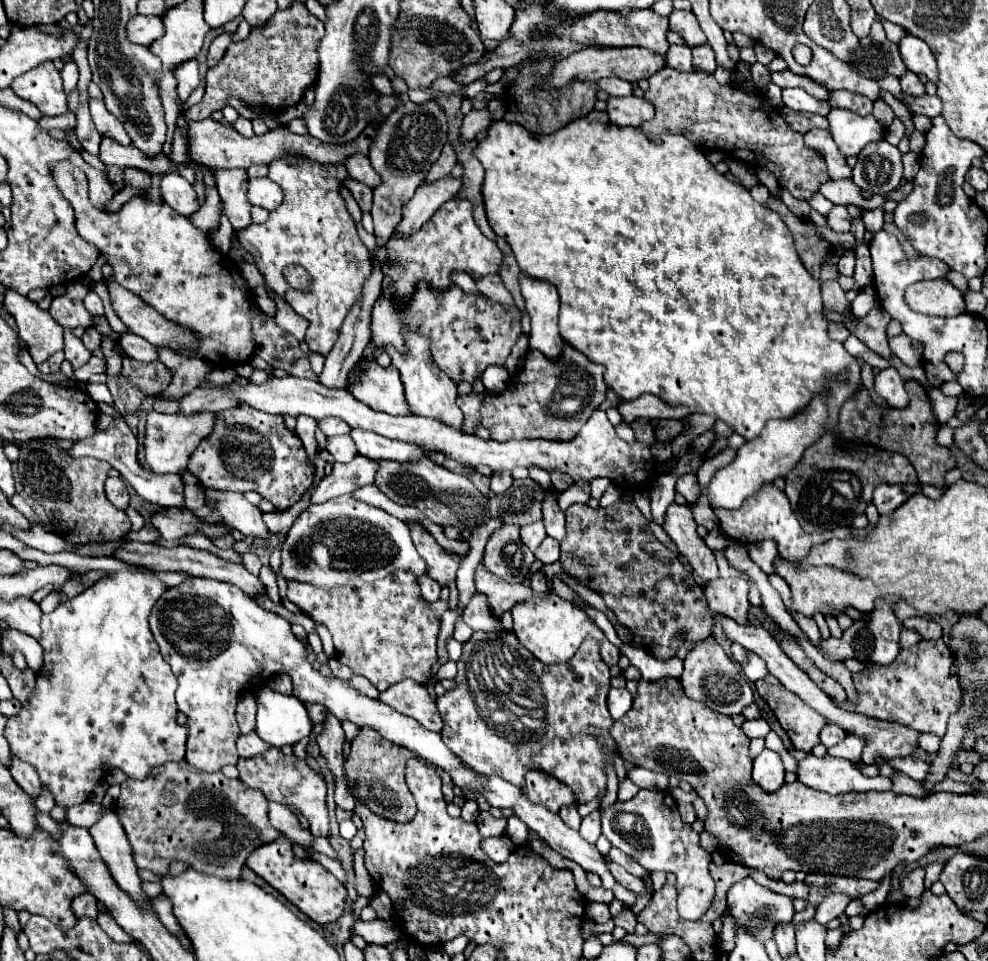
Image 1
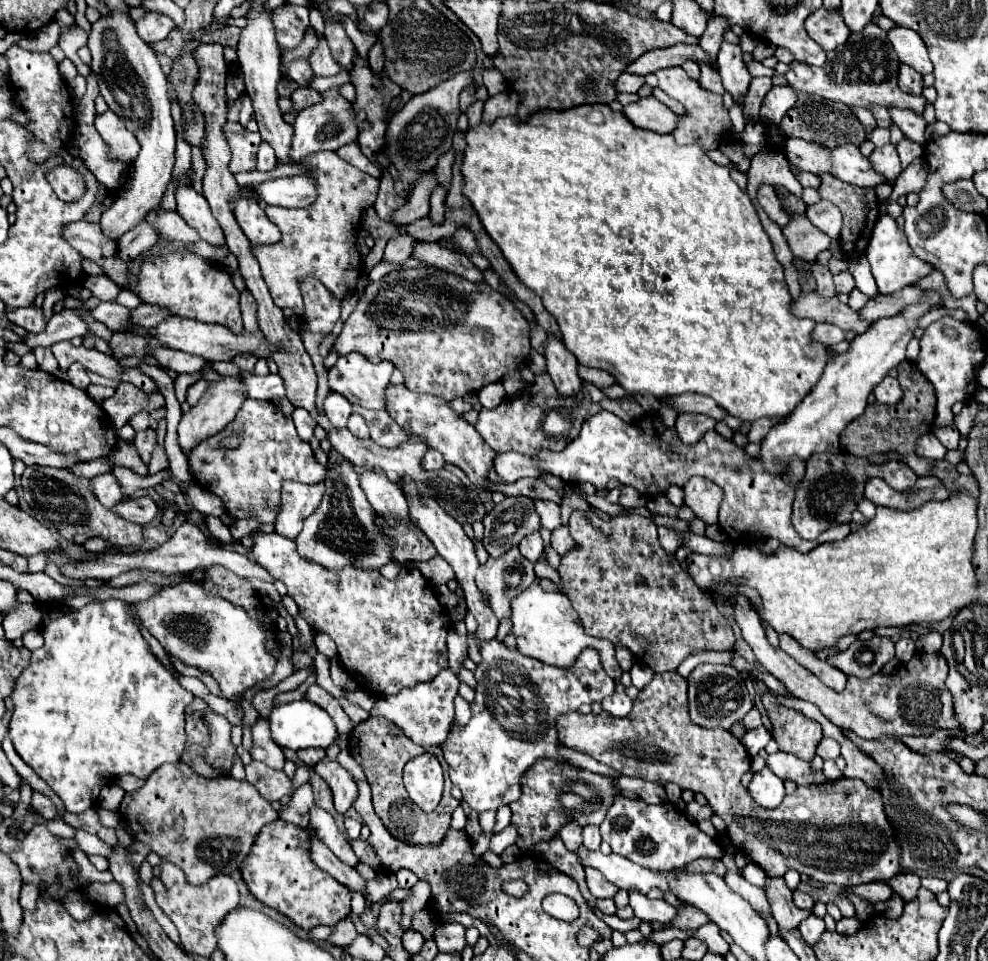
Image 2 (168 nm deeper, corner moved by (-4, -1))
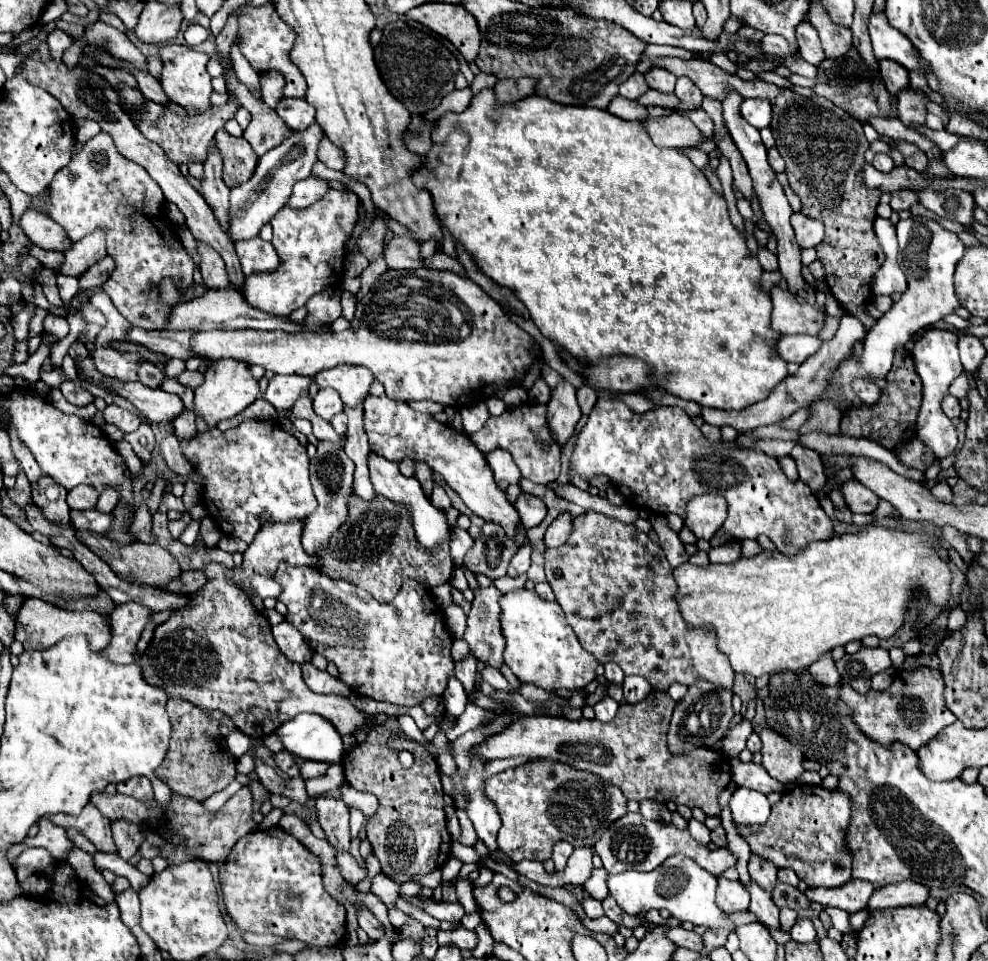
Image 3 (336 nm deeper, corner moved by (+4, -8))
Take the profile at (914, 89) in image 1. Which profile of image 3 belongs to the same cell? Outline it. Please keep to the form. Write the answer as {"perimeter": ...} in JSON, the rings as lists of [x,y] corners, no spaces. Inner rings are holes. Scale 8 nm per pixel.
{"perimeter":[[[880,61],[880,73],[886,81],[886,89],[896,95],[900,89],[904,89],[910,79],[908,79],[908,71],[902,69],[902,65],[894,63],[894,61]]]}

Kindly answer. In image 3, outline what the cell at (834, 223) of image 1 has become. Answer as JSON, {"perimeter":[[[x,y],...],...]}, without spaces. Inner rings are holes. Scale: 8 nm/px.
{"perimeter":[[[794,213],[790,225],[796,233],[796,241],[800,247],[816,247],[824,237],[824,223],[814,221],[802,213]]]}

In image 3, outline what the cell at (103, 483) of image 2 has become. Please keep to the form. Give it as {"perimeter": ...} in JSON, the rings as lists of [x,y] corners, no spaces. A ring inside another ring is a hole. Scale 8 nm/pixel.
{"perimeter":[[[78,485],[74,489],[68,491],[68,505],[70,509],[94,509],[96,501],[98,501],[98,491],[94,487],[88,487],[88,485]]]}

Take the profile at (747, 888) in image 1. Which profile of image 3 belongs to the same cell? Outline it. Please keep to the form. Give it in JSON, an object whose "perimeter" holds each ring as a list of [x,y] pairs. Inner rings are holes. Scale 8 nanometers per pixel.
{"perimeter":[[[720,877],[716,901],[718,901],[718,907],[722,907],[726,913],[746,911],[748,903],[750,903],[750,895],[740,881],[728,881],[728,879]]]}

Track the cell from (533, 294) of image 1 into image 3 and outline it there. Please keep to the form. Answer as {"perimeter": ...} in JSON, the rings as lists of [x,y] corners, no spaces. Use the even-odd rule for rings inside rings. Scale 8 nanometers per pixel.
{"perimeter":[[[562,381],[550,397],[548,403],[548,431],[552,433],[552,439],[564,447],[568,443],[568,439],[574,433],[576,423],[580,421],[582,413],[576,401],[576,389],[568,383]]]}

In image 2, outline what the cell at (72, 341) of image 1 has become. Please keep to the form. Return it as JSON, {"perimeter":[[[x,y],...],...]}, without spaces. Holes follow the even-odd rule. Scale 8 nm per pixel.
{"perimeter":[[[74,362],[74,364],[68,368],[68,376],[70,376],[70,384],[74,384],[76,388],[86,390],[88,384],[90,384],[90,378],[88,378],[88,374],[86,374],[86,368],[84,368],[80,362]]]}

